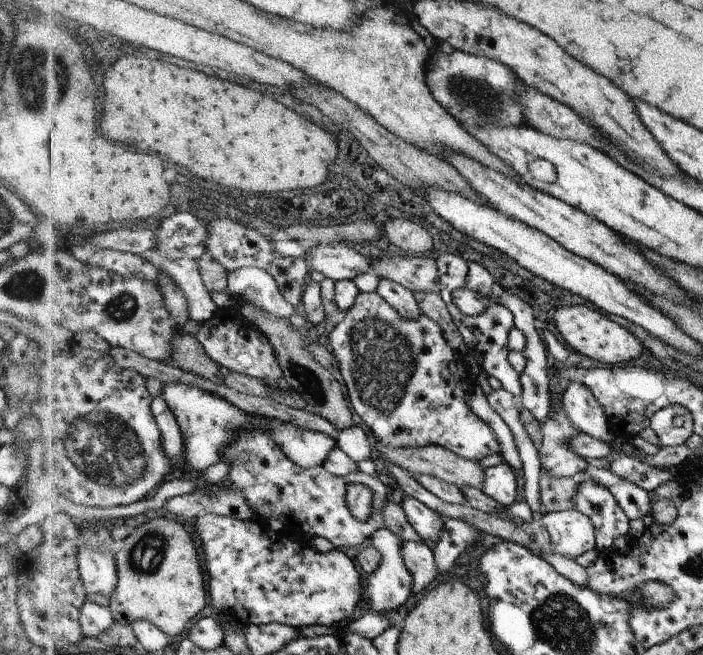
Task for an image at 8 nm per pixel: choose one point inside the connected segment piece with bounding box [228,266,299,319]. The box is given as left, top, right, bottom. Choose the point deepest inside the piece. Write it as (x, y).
(252, 284)

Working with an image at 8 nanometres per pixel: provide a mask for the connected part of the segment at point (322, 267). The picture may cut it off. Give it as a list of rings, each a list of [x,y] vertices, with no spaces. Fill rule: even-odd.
[[[320,244],[308,248],[303,257],[310,269],[322,272],[326,278],[336,283],[353,281],[356,276],[362,276],[371,270],[370,260],[346,244]]]

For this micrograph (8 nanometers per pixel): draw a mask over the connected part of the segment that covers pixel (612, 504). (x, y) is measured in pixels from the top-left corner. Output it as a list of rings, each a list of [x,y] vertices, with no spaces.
[[[580,480],[578,492],[572,500],[574,509],[585,513],[593,521],[597,529],[596,548],[614,549],[614,540],[628,534],[628,515],[618,504],[608,488],[602,484],[596,484],[594,480]]]

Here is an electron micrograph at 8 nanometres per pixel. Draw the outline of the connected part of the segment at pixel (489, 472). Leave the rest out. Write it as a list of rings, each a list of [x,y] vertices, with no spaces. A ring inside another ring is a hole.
[[[500,463],[485,470],[486,480],[482,484],[482,492],[488,494],[502,506],[510,506],[515,502],[518,486],[521,486],[518,476],[508,463]]]

